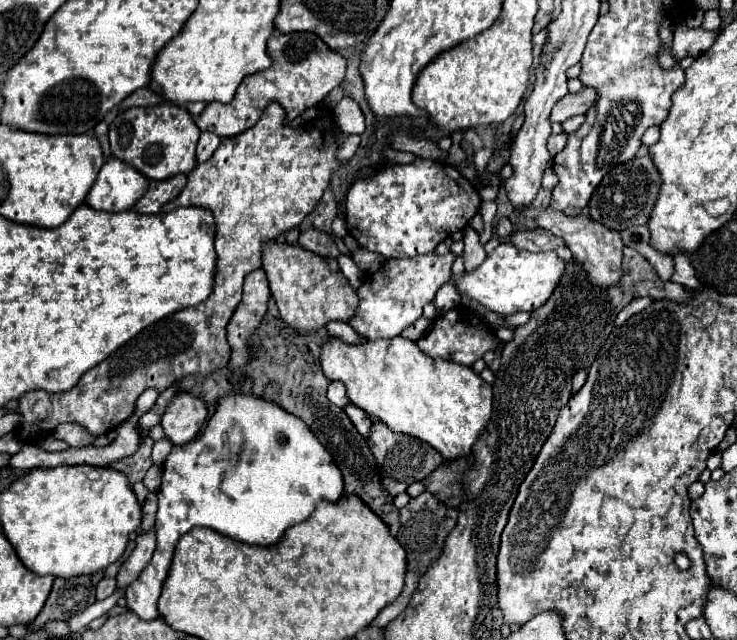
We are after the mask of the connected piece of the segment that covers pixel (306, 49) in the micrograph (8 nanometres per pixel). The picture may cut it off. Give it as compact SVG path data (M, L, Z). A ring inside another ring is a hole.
M276 31L268 41L268 53L272 57L272 65L260 73L248 75L240 83L232 103L210 103L204 109L196 121L202 131L212 131L220 137L238 135L258 121L262 109L270 101L278 101L286 109L286 121L292 121L308 107L320 105L320 101L334 87L338 87L346 75L346 59L334 49L326 47L326 43L314 33Z

